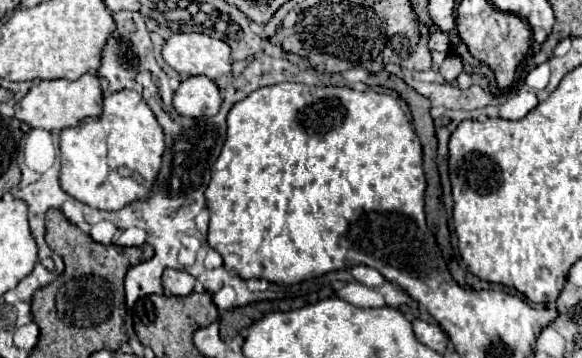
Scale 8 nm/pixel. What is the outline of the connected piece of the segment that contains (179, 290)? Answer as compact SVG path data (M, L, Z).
M168 268L162 274L164 290L174 294L174 296L188 296L194 290L194 284L196 284L196 280L188 272L184 272L184 270Z

